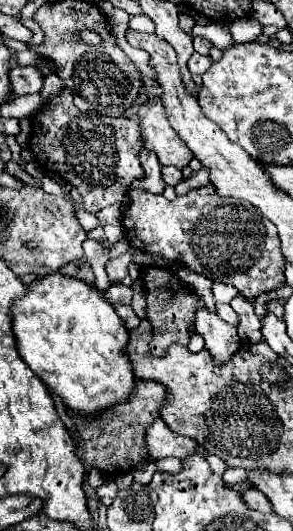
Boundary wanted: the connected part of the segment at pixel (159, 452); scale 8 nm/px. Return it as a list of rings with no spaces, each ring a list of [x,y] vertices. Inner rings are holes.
[[[159,418],[147,430],[147,446],[153,460],[167,458],[167,456],[189,458],[199,452],[199,444],[195,440],[169,432],[169,426]]]

